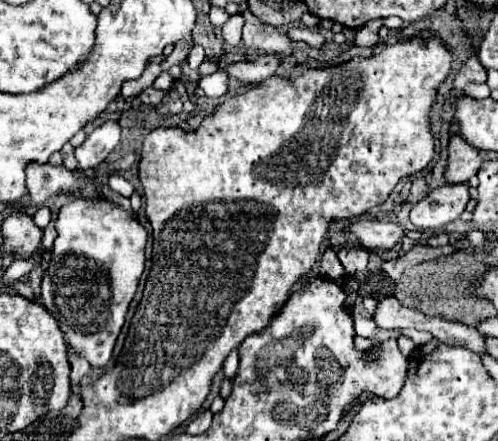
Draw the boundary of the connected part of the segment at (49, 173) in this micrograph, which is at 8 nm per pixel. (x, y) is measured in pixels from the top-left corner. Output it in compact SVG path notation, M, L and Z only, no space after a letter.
M28 163L26 165L26 187L30 193L28 205L42 205L46 199L68 193L86 201L106 199L94 177L88 177L80 169L68 169L64 165L50 163Z

